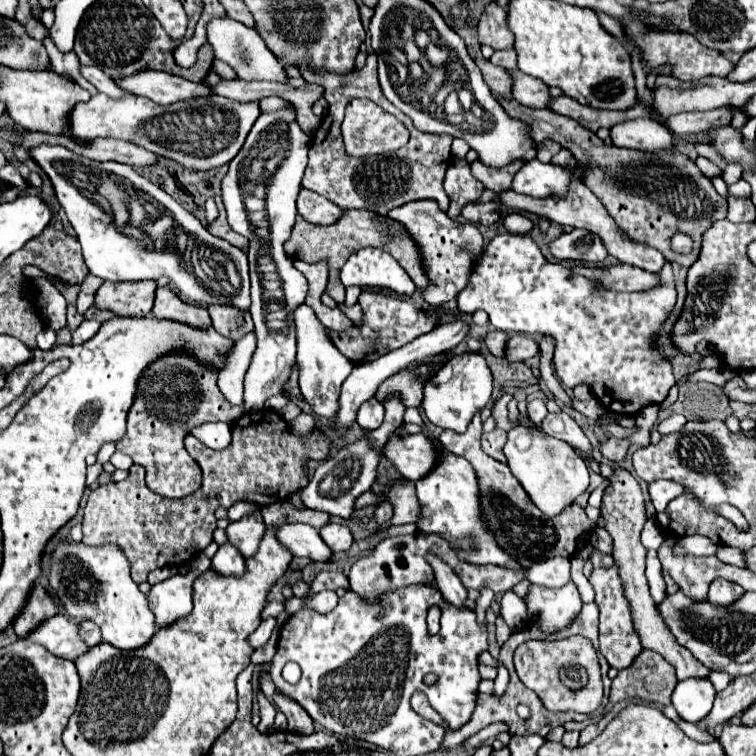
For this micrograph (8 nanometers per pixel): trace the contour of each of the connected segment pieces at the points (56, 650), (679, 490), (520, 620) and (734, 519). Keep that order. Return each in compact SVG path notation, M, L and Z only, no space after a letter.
M65 615L47 619L37 633L29 635L29 639L41 643L53 655L69 661L75 661L79 655L89 651L87 643L79 637L79 625Z
M653 481L649 483L649 495L657 511L665 511L667 503L679 495L683 495L683 485L675 481Z
M513 591L505 593L501 599L501 613L499 615L503 617L503 621L509 625L509 629L513 633L521 631L527 621L527 611L525 611L523 599L519 599Z
M719 505L716 508L716 512L719 515L723 515L727 521L731 521L737 529L741 529L741 531L745 531L749 525L747 525L747 521L745 521L745 517L741 515L741 511L737 511L737 509L733 509L733 507L729 507L729 505Z

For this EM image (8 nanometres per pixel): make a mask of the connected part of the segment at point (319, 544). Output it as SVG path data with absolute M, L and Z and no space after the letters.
M281 525L277 527L277 537L295 557L309 557L311 561L321 563L327 563L333 557L333 551L325 545L319 531L311 525Z

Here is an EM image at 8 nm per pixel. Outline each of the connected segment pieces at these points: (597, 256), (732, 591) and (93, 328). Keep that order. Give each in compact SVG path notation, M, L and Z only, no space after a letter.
M573 229L571 233L561 233L557 239L549 243L549 251L559 261L571 259L571 261L601 263L607 257L601 239L597 239L597 235L585 229Z
M715 579L707 593L709 601L717 603L717 605L729 605L735 599L739 599L741 595L743 595L743 587L733 581L727 581L727 579Z
M91 319L91 321L83 321L83 323L77 327L77 331L73 333L73 343L79 345L79 343L89 341L89 339L99 331L99 327L101 327L101 323L95 321L95 319Z

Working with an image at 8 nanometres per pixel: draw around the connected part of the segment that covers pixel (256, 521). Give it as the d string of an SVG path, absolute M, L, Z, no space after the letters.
M251 513L251 515L245 515L241 517L239 521L235 523L229 523L227 527L227 535L229 535L229 541L241 551L241 555L247 559L251 557L253 553L257 553L257 547L259 547L259 541L265 533L265 523L263 523L263 517L261 513Z

